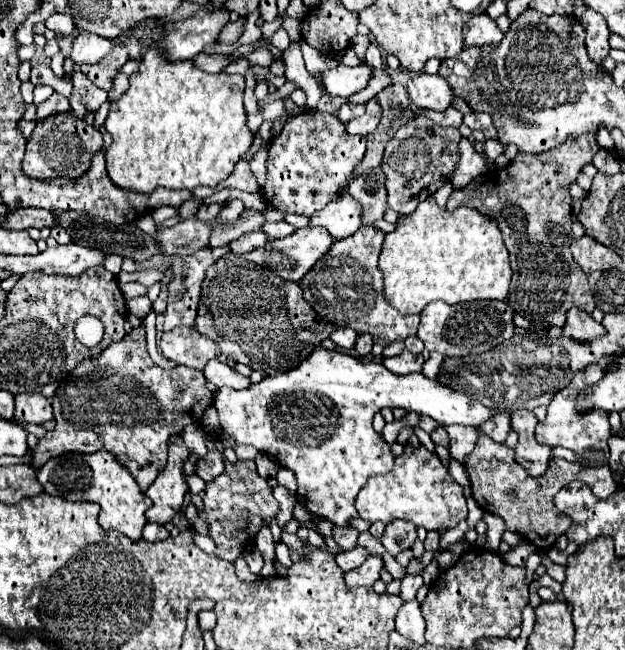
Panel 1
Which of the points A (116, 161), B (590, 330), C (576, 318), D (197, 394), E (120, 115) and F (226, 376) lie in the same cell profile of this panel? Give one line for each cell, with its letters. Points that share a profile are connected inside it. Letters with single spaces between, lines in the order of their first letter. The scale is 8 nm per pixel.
A E
B C
D
F

